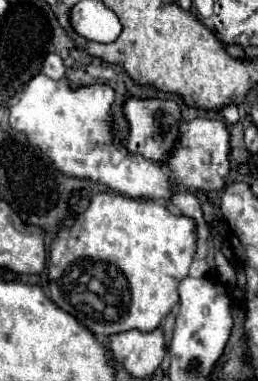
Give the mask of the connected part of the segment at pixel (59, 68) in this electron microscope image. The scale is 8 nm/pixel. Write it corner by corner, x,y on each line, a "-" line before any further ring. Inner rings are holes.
50,53
50,55
46,57
46,63
44,63
42,71
44,71
50,79
62,79
62,77
64,77
64,71
66,71
62,57
56,55
56,53

